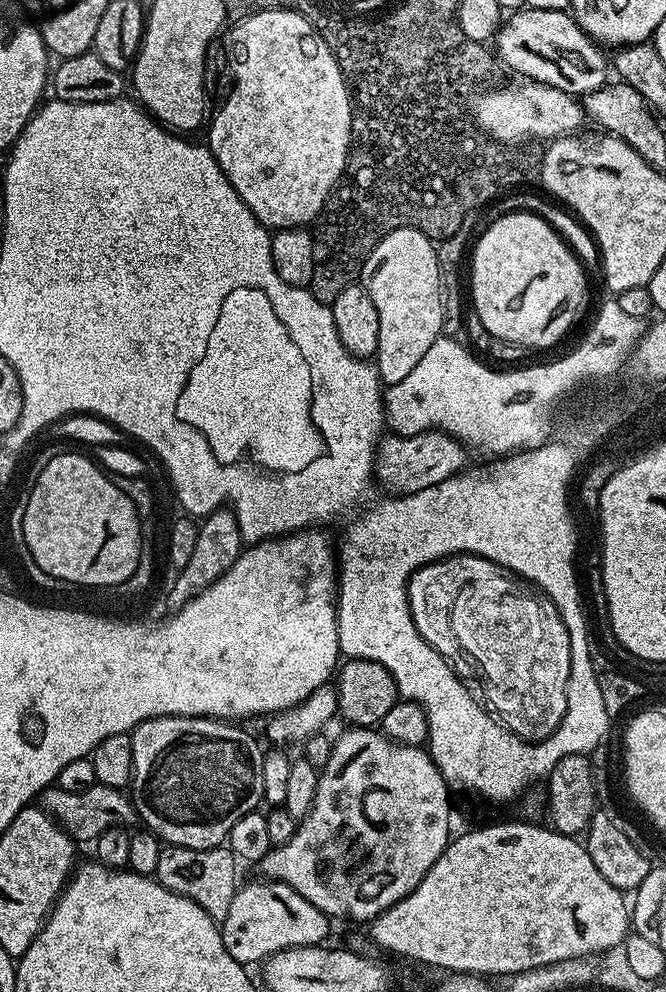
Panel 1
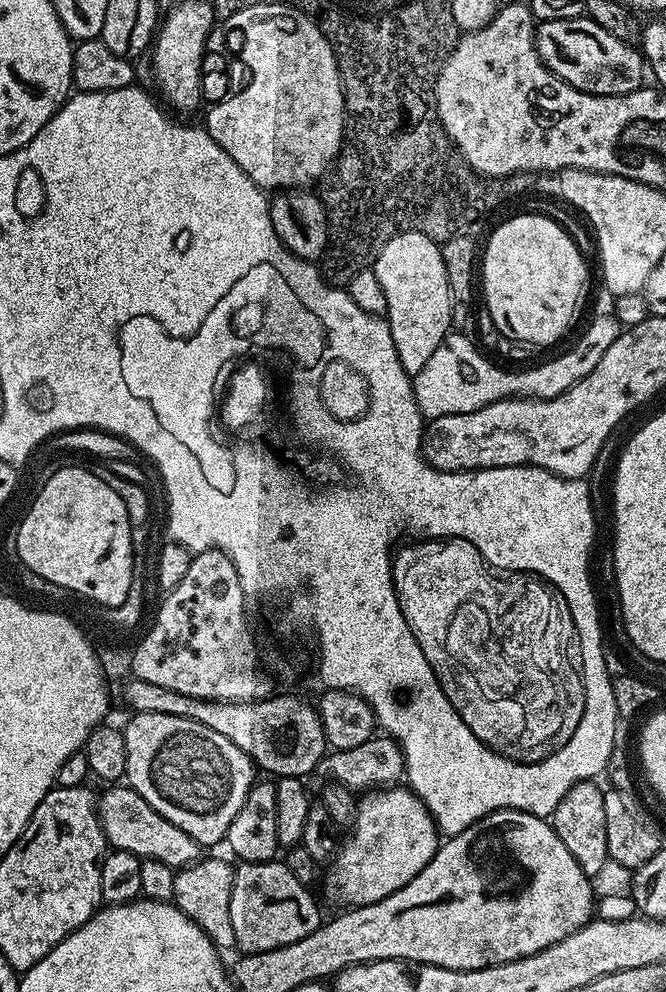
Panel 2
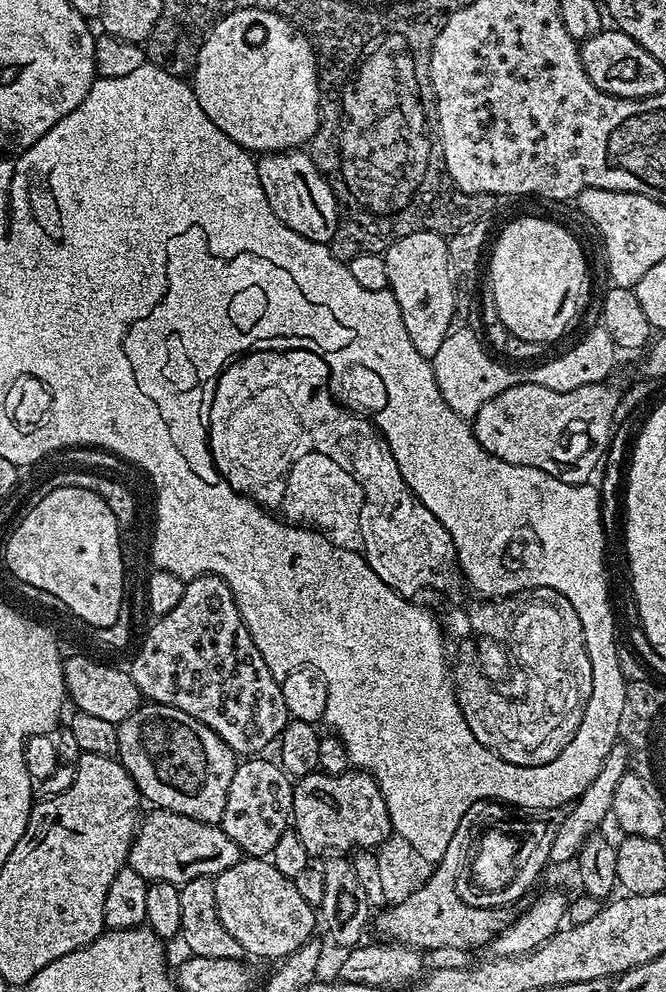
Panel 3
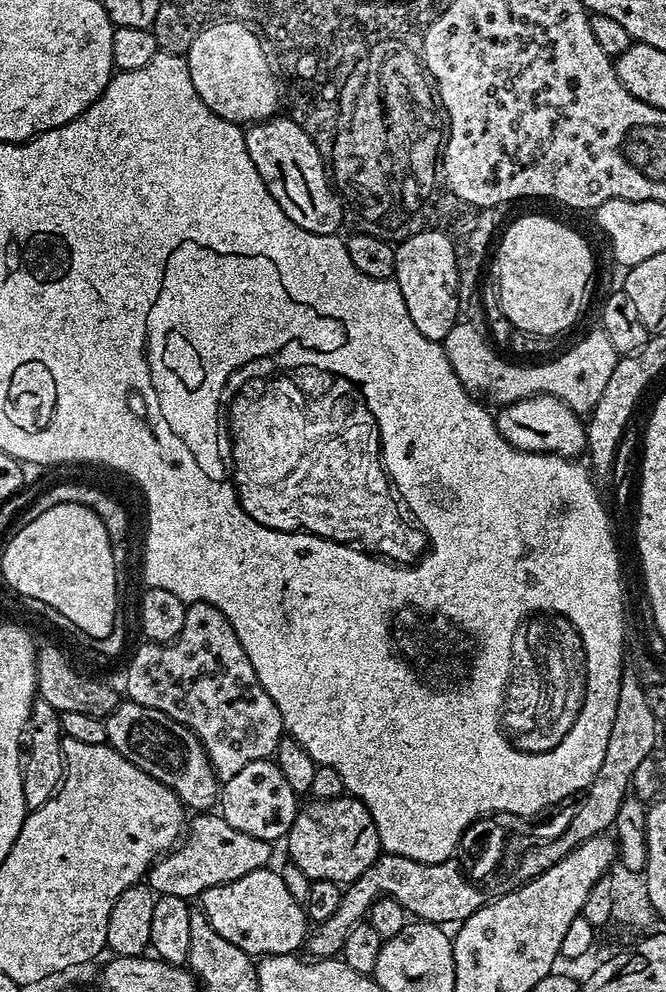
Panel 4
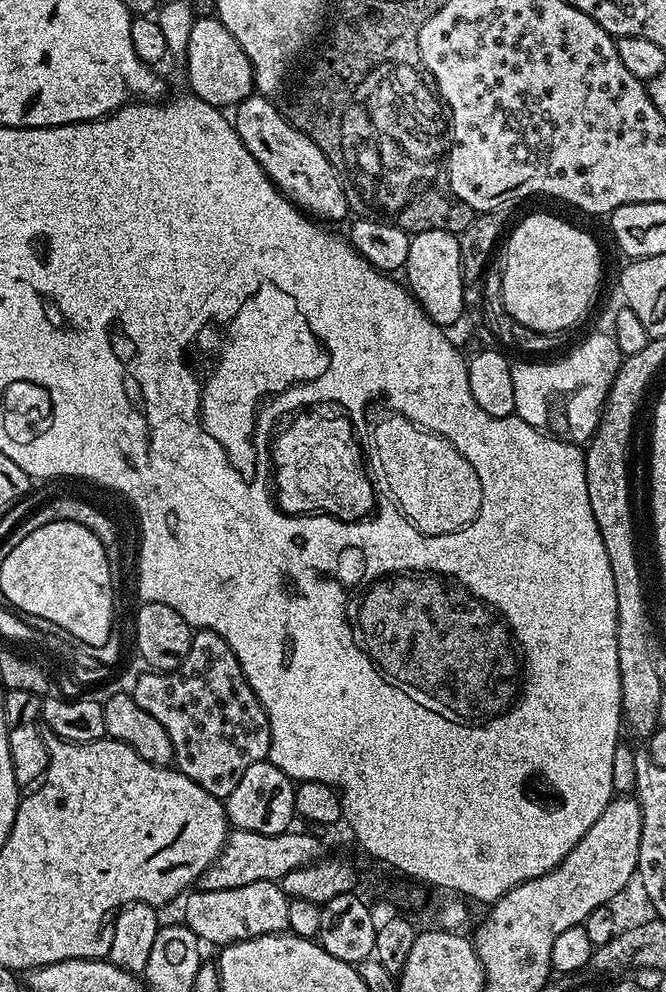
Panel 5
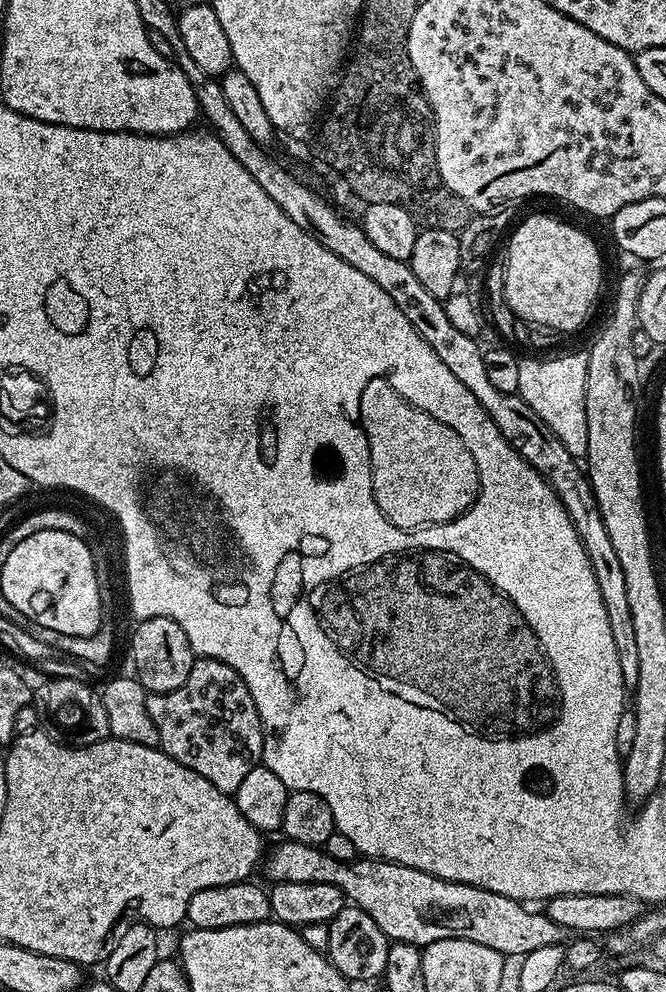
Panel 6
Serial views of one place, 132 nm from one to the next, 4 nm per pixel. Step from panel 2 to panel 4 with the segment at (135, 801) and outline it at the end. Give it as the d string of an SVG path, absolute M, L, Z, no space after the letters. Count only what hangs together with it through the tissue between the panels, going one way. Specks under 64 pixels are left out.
M196 814L191 817L186 831L182 836L182 843L173 848L171 852L160 857L151 868L148 869L146 883L153 892L161 896L177 896L183 900L199 898L210 886L225 884L231 880L242 878L242 874L250 874L259 868L269 867L268 859L272 856L273 845L262 838L250 838L250 834L242 834L242 830L234 830L230 822L226 822L219 814Z

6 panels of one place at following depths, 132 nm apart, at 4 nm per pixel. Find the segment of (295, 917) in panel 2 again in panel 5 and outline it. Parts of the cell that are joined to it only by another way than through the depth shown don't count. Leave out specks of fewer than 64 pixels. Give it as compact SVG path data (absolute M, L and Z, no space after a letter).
M274 880L250 882L250 886L234 886L230 890L192 890L183 900L182 923L205 945L223 946L253 940L259 936L274 936L283 933L288 927L288 895Z

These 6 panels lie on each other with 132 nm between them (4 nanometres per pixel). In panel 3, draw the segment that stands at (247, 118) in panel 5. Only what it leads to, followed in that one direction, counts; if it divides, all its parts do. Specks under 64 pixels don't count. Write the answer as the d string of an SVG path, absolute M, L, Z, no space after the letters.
M304 150L270 152L257 159L256 169L266 202L270 202L270 210L274 210L278 219L310 242L331 245L338 226L336 199L311 155Z

